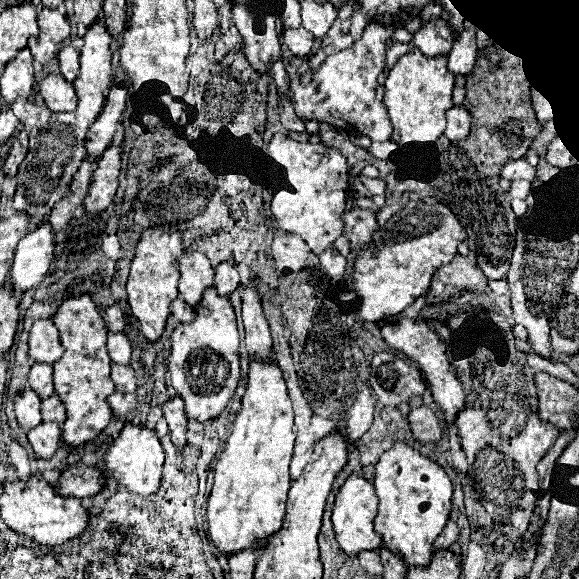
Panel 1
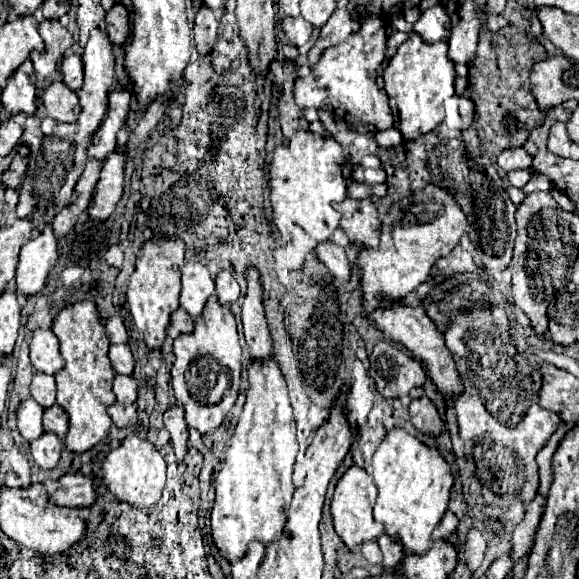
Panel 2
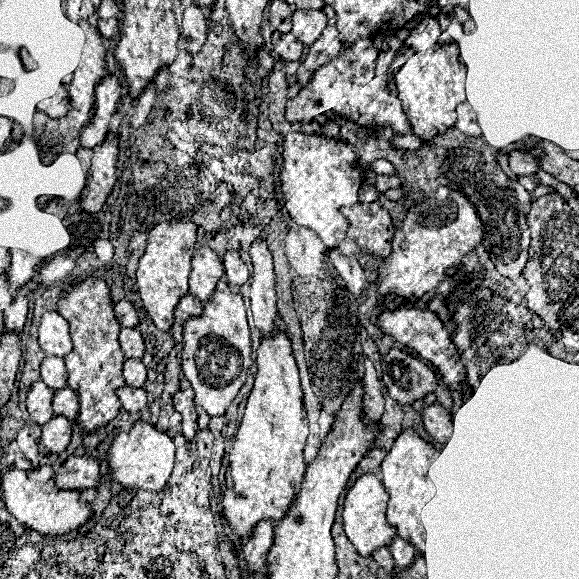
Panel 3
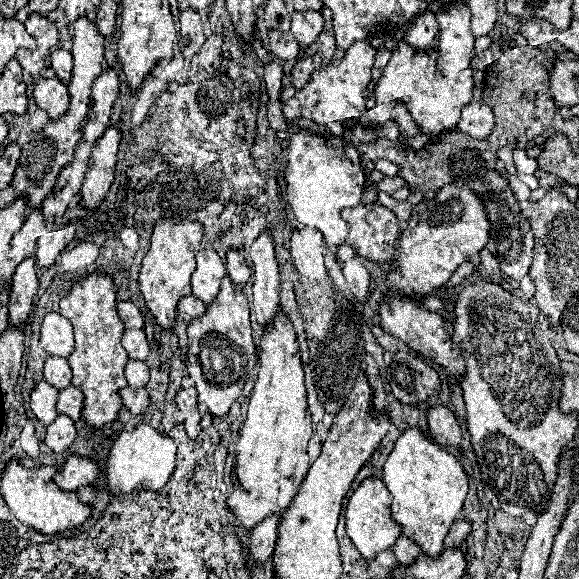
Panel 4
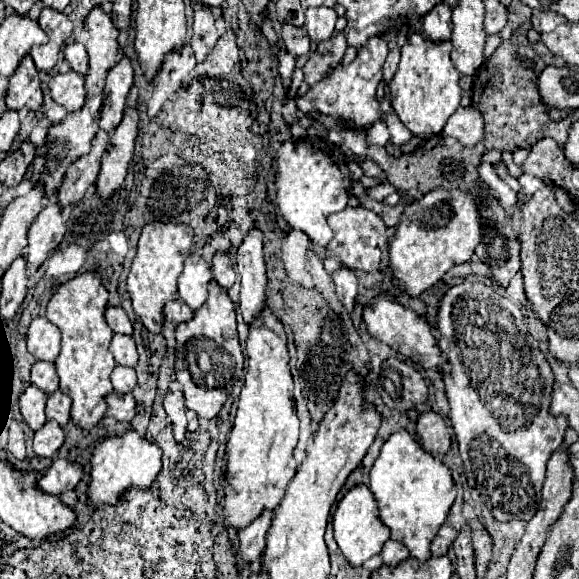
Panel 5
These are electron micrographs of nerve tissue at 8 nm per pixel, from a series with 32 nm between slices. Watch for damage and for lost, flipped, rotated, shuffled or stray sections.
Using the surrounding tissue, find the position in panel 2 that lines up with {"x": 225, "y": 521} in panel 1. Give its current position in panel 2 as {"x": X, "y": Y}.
{"x": 226, "y": 532}

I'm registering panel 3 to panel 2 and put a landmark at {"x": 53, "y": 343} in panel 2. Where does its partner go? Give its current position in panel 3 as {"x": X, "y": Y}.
{"x": 62, "y": 326}

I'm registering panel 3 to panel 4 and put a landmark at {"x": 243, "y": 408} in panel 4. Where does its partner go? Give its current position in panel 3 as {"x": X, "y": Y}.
{"x": 240, "y": 407}

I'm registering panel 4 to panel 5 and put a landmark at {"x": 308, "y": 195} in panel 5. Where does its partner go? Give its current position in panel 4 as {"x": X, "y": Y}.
{"x": 321, "y": 190}

